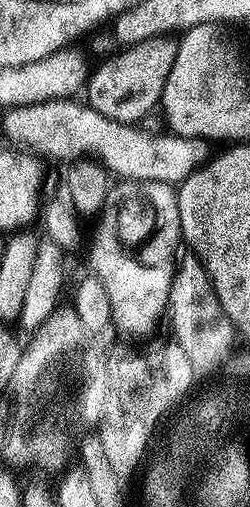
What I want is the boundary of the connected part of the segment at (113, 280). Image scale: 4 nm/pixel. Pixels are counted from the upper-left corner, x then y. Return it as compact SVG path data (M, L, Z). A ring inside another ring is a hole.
M152 183L152 194L157 202L158 228L156 238L153 239L152 251L144 255L135 254L133 251L123 247L117 240L118 231L113 225L107 226L106 235L98 235L94 239L94 255L98 258L98 264L92 267L93 274L108 289L108 301L112 301L112 323L119 327L126 335L135 335L142 339L150 335L158 327L158 322L163 322L168 311L170 301L170 286L174 281L176 260L179 258L180 250L184 240L182 237L182 226L180 225L180 209L178 208L178 192L171 184Z

